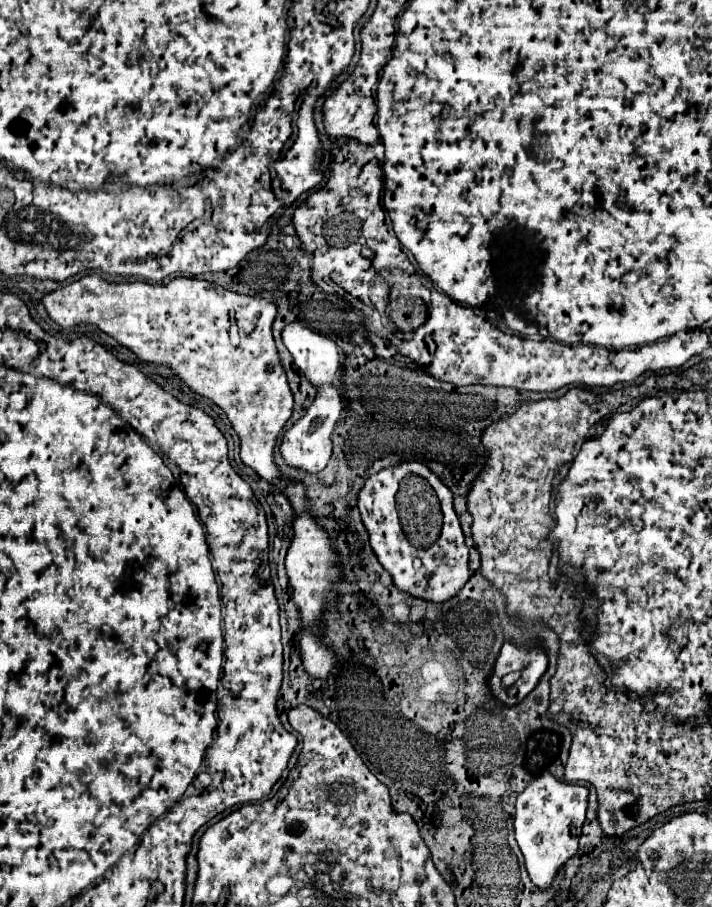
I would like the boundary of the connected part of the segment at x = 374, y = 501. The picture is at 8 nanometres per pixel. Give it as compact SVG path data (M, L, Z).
M400 463L388 467L388 471L378 471L368 477L364 487L358 493L358 509L364 521L364 527L370 535L370 545L382 563L382 567L392 575L394 585L414 597L444 603L460 591L470 579L468 571L468 547L464 545L462 527L452 505L452 491L436 477L428 467L418 463Z

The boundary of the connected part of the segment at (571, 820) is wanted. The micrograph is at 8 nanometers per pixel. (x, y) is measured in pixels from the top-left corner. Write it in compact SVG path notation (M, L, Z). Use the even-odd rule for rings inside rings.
M550 771L538 775L518 795L514 833L520 851L526 859L526 871L536 887L546 889L554 881L558 869L570 857L574 857L582 833L582 823L586 819L586 811L588 811L588 787L562 783Z

